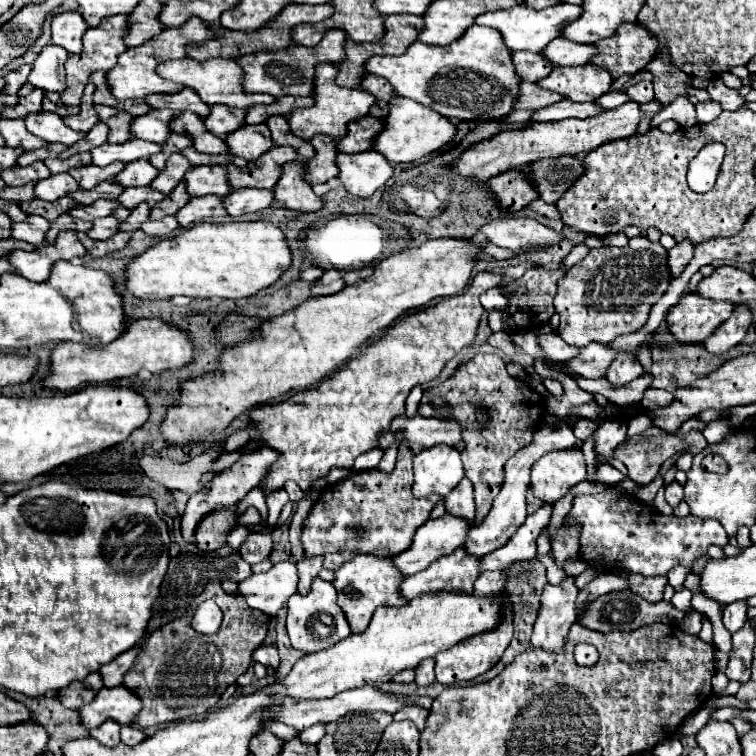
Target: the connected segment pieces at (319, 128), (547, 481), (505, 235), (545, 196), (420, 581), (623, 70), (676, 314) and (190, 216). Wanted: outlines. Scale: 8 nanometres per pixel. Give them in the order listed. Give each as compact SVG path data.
M316 64L314 68L314 106L312 108L296 108L288 116L290 132L298 138L310 140L314 134L326 134L330 138L342 138L346 134L346 124L360 116L368 114L368 108L374 104L374 96L360 88L342 88L334 82L336 66L332 64Z
M578 446L552 450L532 466L532 492L542 502L554 504L570 486L586 480L586 460Z
M496 218L484 224L480 232L488 242L514 252L528 246L550 246L562 238L562 234L532 218Z
M558 156L536 160L536 164L528 164L522 172L528 176L540 200L554 204L586 172L586 166L576 156Z
M458 548L442 560L436 560L430 568L408 576L400 590L408 600L428 592L472 592L472 584L480 576L480 560L478 556L468 556L464 548Z
M640 22L620 24L614 36L608 36L594 46L598 48L598 54L592 56L590 64L608 70L614 80L644 70L658 52L656 36L652 36Z
M690 292L678 300L678 304L668 312L666 326L678 342L698 344L704 342L714 328L718 328L732 314L734 304L728 300L716 302Z
M194 196L184 208L180 208L180 212L176 212L176 220L182 228L190 228L194 222L222 216L226 216L226 210L218 196Z

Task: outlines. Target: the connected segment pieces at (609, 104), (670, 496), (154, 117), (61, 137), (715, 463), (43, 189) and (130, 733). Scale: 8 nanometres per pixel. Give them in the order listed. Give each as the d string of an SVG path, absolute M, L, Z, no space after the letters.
M610 91L598 98L595 104L604 110L611 110L629 101L630 98L624 92Z
M676 480L670 482L670 484L666 486L666 500L668 500L668 504L670 504L672 508L676 508L682 498L684 498L684 486L678 484Z
M152 110L152 112L148 112L148 116L136 116L136 118L132 118L130 132L134 138L164 144L166 138L170 136L168 120L172 116L176 116L176 112L172 112L172 110Z
M38 112L36 116L26 116L26 130L46 142L60 142L60 144L74 144L76 140L84 138L84 132L74 132L68 128L62 118L54 112Z
M708 454L708 456L704 456L704 460L702 460L702 468L704 470L708 470L708 472L718 472L718 474L722 474L722 472L726 472L726 462L720 458L720 456L716 456L716 454Z
M52 174L34 184L36 198L40 200L56 200L74 190L78 190L78 184L70 174Z
M122 726L122 742L128 746L136 746L146 738L146 734L140 728L132 728L132 726Z

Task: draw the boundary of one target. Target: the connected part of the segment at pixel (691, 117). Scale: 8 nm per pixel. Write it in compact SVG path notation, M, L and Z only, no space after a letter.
M678 96L672 104L668 104L660 114L654 117L652 127L658 127L664 120L676 120L684 128L694 126L696 124L694 104L690 104L688 96Z

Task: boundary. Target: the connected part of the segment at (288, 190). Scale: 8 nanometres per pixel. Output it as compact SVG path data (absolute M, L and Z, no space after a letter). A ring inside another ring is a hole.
M292 162L284 164L284 172L280 174L280 180L276 182L276 188L272 188L274 200L282 202L290 210L300 210L300 212L316 212L322 208L322 198L318 198L312 192L312 186L302 178L302 164Z

